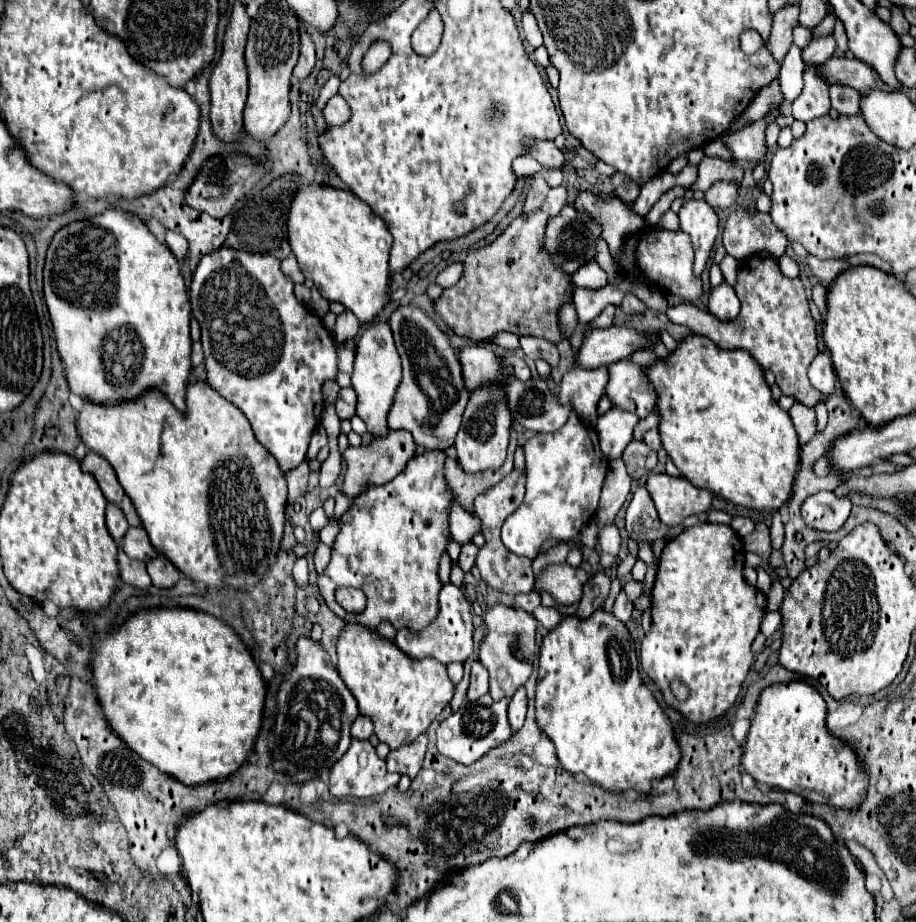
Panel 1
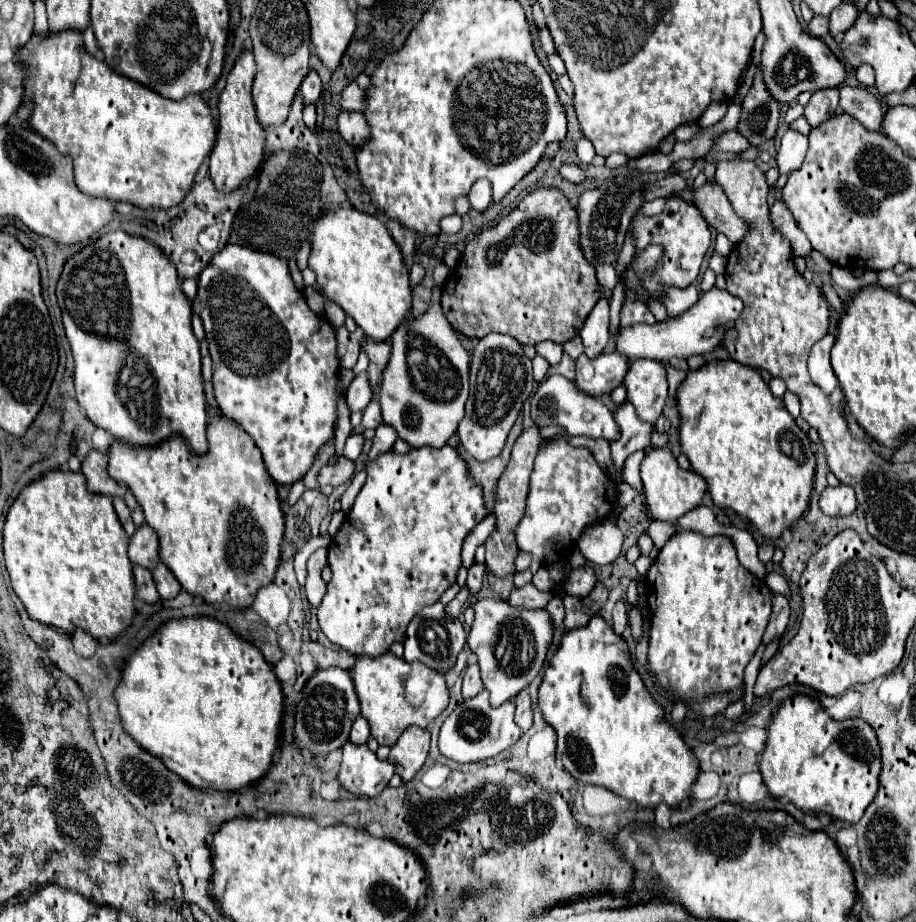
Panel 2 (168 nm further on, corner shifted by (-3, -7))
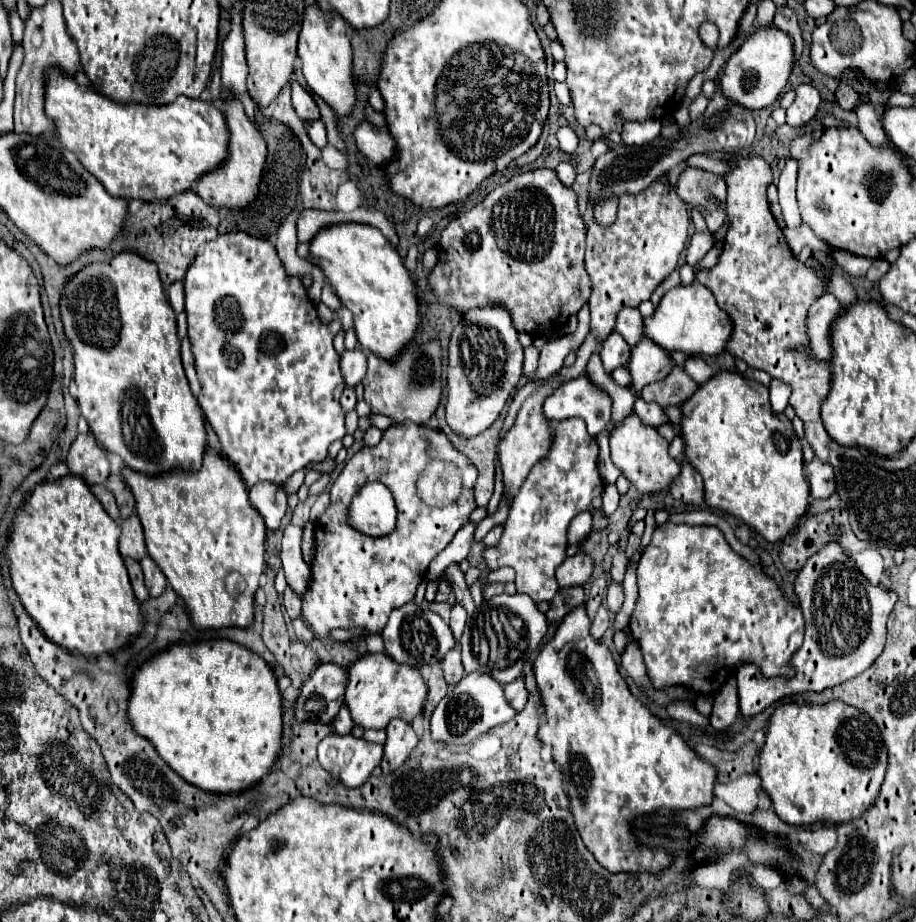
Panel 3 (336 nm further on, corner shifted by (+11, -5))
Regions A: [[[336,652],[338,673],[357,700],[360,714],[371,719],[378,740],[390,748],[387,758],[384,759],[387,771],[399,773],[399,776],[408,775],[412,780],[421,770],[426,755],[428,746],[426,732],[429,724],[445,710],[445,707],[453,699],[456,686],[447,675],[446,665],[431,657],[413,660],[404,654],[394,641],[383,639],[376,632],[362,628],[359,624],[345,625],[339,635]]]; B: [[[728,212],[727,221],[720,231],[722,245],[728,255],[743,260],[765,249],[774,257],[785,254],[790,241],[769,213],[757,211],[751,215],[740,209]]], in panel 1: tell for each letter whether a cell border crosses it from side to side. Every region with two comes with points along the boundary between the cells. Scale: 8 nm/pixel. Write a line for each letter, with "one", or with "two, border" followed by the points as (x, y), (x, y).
A: two, border (425, 733), (421, 732), (409, 743), (390, 750)
B: one

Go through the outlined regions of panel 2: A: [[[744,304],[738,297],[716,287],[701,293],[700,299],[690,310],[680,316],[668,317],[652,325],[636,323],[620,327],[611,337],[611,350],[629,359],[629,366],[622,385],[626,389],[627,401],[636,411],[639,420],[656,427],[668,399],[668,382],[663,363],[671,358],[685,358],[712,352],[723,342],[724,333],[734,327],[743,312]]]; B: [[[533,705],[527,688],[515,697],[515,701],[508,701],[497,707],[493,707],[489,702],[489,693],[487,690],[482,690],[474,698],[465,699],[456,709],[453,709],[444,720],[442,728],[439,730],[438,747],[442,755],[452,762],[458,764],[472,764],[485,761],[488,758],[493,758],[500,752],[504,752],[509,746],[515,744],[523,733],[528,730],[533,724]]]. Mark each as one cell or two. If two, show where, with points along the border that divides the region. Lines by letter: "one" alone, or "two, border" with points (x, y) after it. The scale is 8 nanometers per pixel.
A: two, border (629, 361), (638, 358), (649, 358), (656, 359), (662, 363)
B: two, border (514, 702), (513, 719), (522, 733)

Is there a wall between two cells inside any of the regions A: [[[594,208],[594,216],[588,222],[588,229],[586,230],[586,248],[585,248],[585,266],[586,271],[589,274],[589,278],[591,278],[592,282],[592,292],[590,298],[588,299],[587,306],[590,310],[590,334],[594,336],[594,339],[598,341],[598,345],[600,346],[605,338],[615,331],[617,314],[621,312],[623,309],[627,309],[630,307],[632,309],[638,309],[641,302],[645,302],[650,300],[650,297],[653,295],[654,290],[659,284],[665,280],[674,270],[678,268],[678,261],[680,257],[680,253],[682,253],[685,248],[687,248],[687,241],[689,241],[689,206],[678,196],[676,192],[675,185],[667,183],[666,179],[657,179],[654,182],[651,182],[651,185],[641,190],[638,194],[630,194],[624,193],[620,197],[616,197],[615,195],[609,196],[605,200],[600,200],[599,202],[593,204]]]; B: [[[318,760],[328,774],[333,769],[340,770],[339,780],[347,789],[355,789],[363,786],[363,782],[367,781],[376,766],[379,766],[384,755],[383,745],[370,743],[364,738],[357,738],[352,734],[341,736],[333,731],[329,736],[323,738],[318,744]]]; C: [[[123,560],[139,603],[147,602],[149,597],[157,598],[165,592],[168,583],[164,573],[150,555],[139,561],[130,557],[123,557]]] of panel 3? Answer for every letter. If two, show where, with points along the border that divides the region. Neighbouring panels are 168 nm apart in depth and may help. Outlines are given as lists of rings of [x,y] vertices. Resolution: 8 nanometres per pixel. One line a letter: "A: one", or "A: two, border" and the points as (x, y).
A: two, border (619, 197), (615, 218), (608, 225), (600, 225), (593, 216)
B: one
C: two, border (139, 561), (144, 585), (149, 596)

